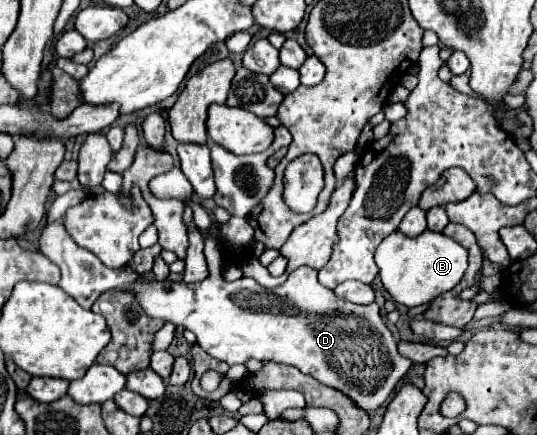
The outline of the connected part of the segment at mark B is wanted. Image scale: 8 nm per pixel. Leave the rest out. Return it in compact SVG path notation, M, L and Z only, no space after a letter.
M397 230L377 246L375 262L379 266L379 278L391 298L397 304L413 308L433 302L433 298L461 282L463 272L467 270L467 250L441 232L425 230L423 234L409 238Z

